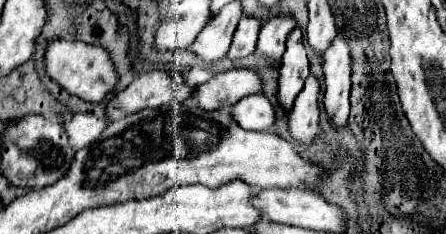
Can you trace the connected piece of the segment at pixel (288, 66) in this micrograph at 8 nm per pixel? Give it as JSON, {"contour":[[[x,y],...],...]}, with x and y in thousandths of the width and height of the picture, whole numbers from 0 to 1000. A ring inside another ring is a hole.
{"contour":[[[661,120],[643,171],[643,222],[635,231],[635,265],[626,291],[621,427],[639,462],[639,479],[657,462],[657,427],[679,385],[679,350],[688,325],[693,325],[688,214],[675,179],[675,128]]]}

